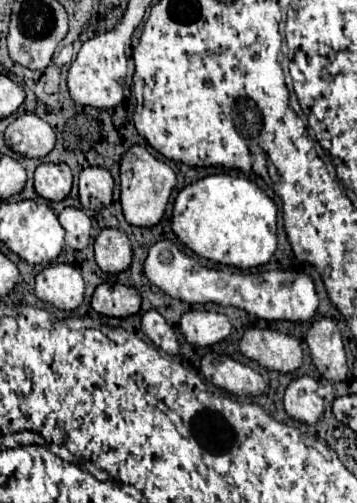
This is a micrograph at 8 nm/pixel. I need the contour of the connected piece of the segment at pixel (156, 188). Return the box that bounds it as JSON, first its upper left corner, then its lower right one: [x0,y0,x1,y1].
[121,146,177,226]

